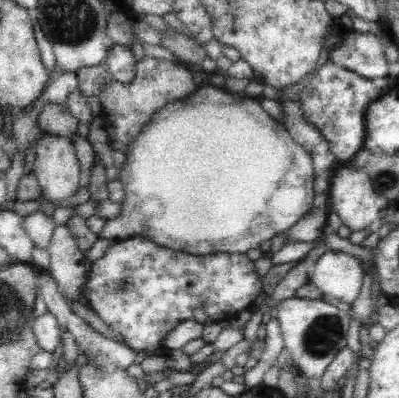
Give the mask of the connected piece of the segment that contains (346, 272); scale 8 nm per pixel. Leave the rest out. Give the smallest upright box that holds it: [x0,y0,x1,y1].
[309,250,364,307]

